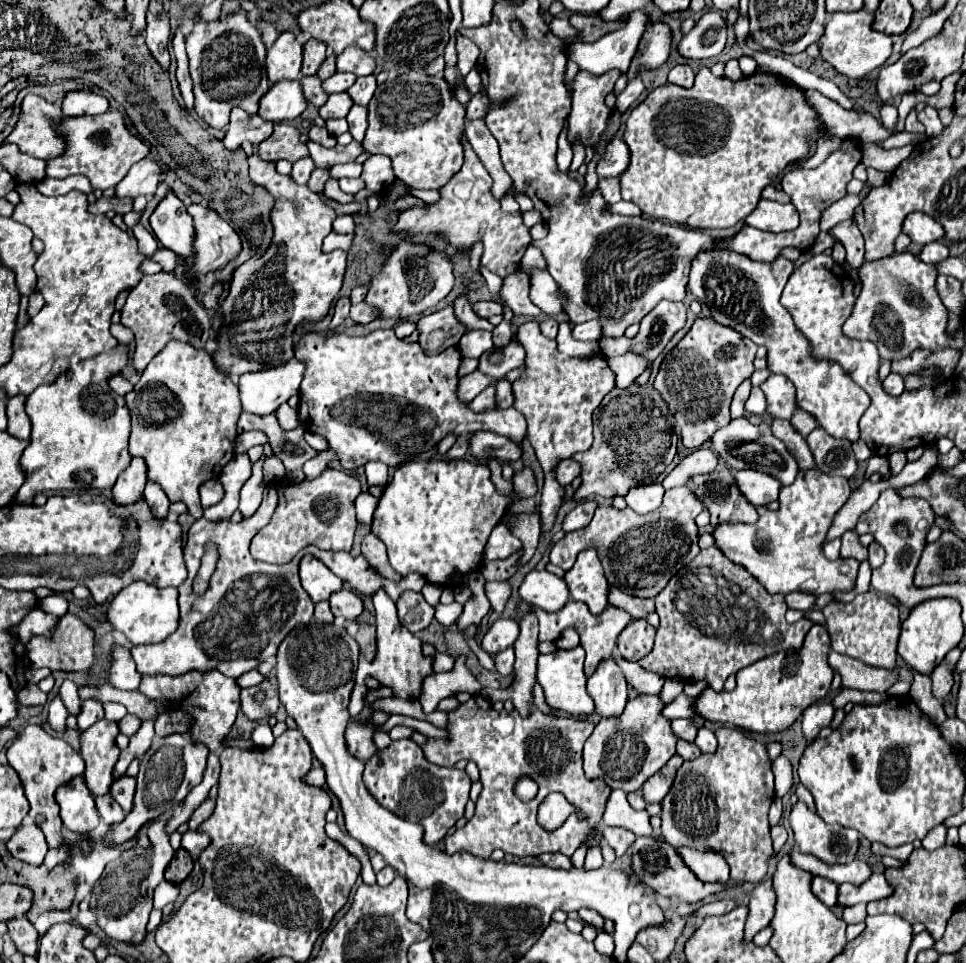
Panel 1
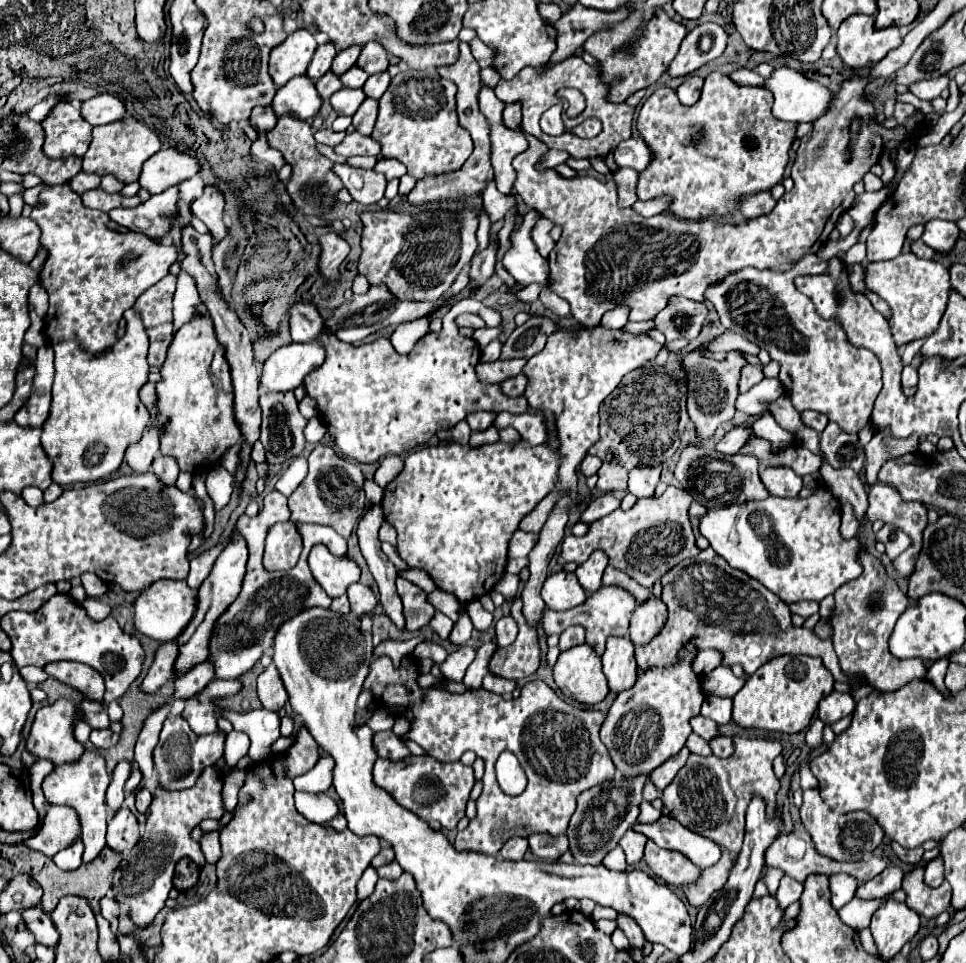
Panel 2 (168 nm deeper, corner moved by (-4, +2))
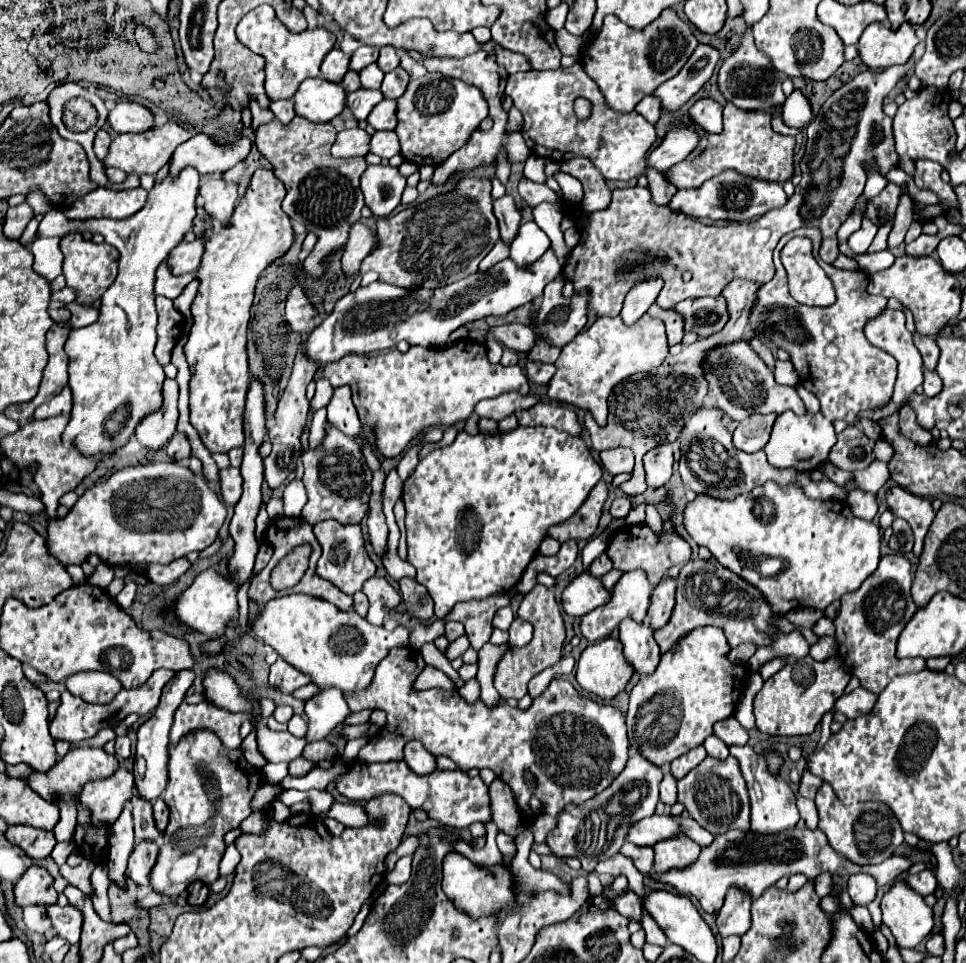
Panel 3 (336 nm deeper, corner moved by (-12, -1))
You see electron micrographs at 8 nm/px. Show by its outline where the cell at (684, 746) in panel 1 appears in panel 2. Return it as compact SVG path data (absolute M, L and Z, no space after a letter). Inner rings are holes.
M690 734L690 736L688 736L688 740L686 740L686 748L688 748L692 754L700 754L700 756L710 756L710 754L712 754L708 742L702 740L702 738L696 736L696 734Z

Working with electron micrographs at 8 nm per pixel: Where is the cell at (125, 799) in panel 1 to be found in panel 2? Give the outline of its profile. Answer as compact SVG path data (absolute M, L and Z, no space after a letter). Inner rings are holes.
M146 788L136 790L136 810L138 812L146 812L146 808L150 806L150 802L152 802L152 794Z

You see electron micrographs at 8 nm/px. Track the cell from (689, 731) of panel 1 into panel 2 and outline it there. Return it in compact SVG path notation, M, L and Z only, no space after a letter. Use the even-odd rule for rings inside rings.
M694 716L694 718L690 720L690 726L692 726L692 732L698 734L700 738L704 738L704 740L710 740L710 738L718 736L716 722L712 722L712 720L704 718L704 716Z

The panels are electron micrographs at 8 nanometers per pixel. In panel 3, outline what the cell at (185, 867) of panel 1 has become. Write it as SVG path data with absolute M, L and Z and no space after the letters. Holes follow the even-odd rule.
M196 881L196 883L192 883L192 885L188 887L188 903L190 903L192 907L204 905L206 899L208 899L208 895L210 895L208 885L204 885L204 883L200 883L200 881Z

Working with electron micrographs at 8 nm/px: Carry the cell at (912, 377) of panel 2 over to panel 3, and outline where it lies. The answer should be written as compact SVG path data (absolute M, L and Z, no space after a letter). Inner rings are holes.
M924 369L924 383L922 383L922 387L924 387L924 395L926 397L936 397L942 391L942 379L938 377L936 371Z

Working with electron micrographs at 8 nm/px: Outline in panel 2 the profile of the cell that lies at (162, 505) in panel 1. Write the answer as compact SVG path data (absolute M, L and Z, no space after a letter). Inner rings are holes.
M156 454L154 462L152 462L152 472L156 474L156 478L164 486L174 486L176 484L176 478L180 474L176 462L172 462L172 458L164 458L162 454Z

